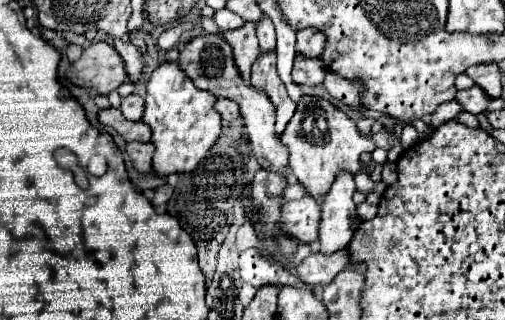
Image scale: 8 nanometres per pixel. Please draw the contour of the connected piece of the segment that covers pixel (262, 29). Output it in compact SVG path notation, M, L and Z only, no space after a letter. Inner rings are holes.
M262 16L256 24L258 40L260 40L260 50L274 50L276 48L276 34L274 34L274 24L270 22L268 16Z

